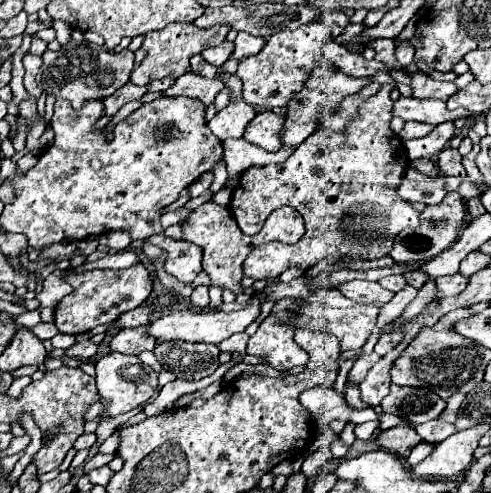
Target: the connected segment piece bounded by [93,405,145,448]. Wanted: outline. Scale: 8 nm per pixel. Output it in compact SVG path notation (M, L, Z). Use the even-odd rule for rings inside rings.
M140 405L129 412L112 417L108 420L104 420L102 424L99 424L95 432L97 436L97 441L93 446L99 448L100 444L102 444L102 442L104 442L104 440L106 440L106 438L108 438L121 423L128 421L137 413L142 412L144 410L144 406L145 405Z

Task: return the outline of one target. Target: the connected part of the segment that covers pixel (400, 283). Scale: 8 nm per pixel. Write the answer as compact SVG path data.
M386 276L386 278L382 278L382 280L378 280L378 284L380 286L384 286L384 288L388 288L388 290L392 290L392 292L398 292L398 290L402 290L404 286L406 286L406 280L404 280L404 276Z

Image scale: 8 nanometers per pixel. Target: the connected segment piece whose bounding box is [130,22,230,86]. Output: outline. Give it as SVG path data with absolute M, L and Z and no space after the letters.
M168 24L162 30L152 30L144 34L142 48L146 50L144 60L134 68L130 74L130 82L136 86L146 86L150 80L156 78L178 78L180 74L190 70L190 58L204 50L204 46L218 46L226 34L230 32L228 24L222 26L210 26L210 28L198 28L194 24Z

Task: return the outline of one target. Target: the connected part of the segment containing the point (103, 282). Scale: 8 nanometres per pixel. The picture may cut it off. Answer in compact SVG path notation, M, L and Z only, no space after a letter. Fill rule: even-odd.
M142 262L126 270L82 270L62 280L74 288L54 310L54 324L62 334L82 334L98 324L110 324L118 314L142 306L152 292L152 278Z

